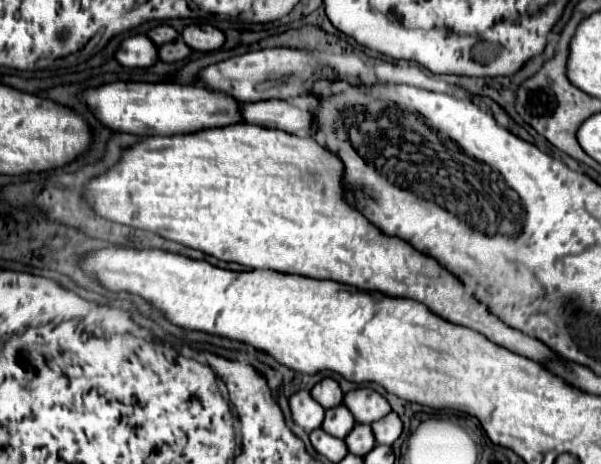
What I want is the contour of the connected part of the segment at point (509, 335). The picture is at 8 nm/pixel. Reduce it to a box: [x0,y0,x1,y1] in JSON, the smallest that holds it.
[84,123,560,365]

